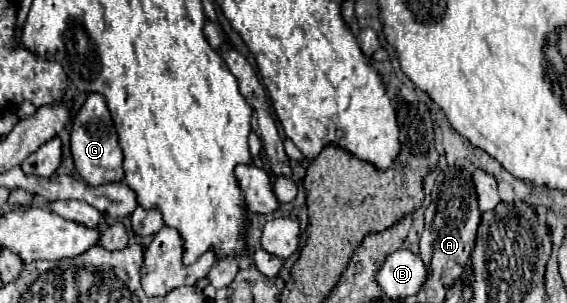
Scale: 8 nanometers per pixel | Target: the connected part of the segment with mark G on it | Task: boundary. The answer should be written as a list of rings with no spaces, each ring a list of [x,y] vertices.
[[[90,93],[84,105],[80,107],[80,111],[76,113],[72,121],[72,133],[70,133],[70,151],[72,151],[76,171],[88,185],[102,185],[110,181],[120,181],[124,177],[124,169],[122,169],[124,155],[118,145],[118,135],[110,111],[106,107],[104,95]]]

